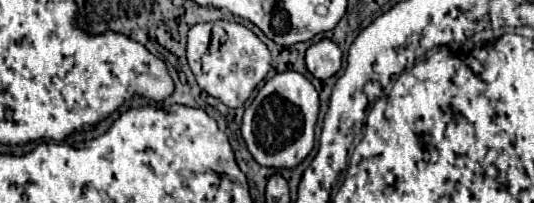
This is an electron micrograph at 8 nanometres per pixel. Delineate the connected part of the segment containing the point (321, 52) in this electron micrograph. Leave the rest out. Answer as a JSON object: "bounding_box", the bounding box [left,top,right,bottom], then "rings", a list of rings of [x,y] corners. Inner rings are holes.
{"bounding_box":[307,39,341,79],"rings":[[[321,39],[319,43],[311,45],[307,49],[307,69],[317,77],[317,79],[329,79],[341,69],[341,49],[335,41],[331,39]]]}

